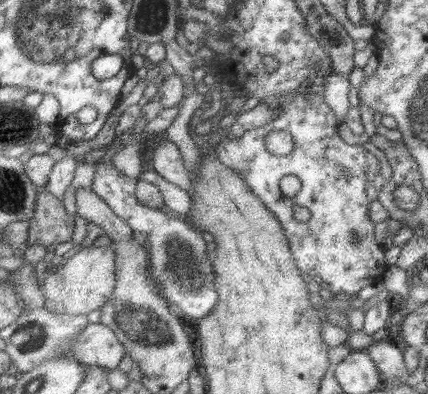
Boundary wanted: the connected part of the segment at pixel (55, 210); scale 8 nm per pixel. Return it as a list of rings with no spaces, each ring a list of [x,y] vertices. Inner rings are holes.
[[[40,188],[35,206],[35,216],[29,221],[29,246],[52,248],[60,242],[71,243],[75,232],[75,220],[63,207],[61,198],[49,190]]]

